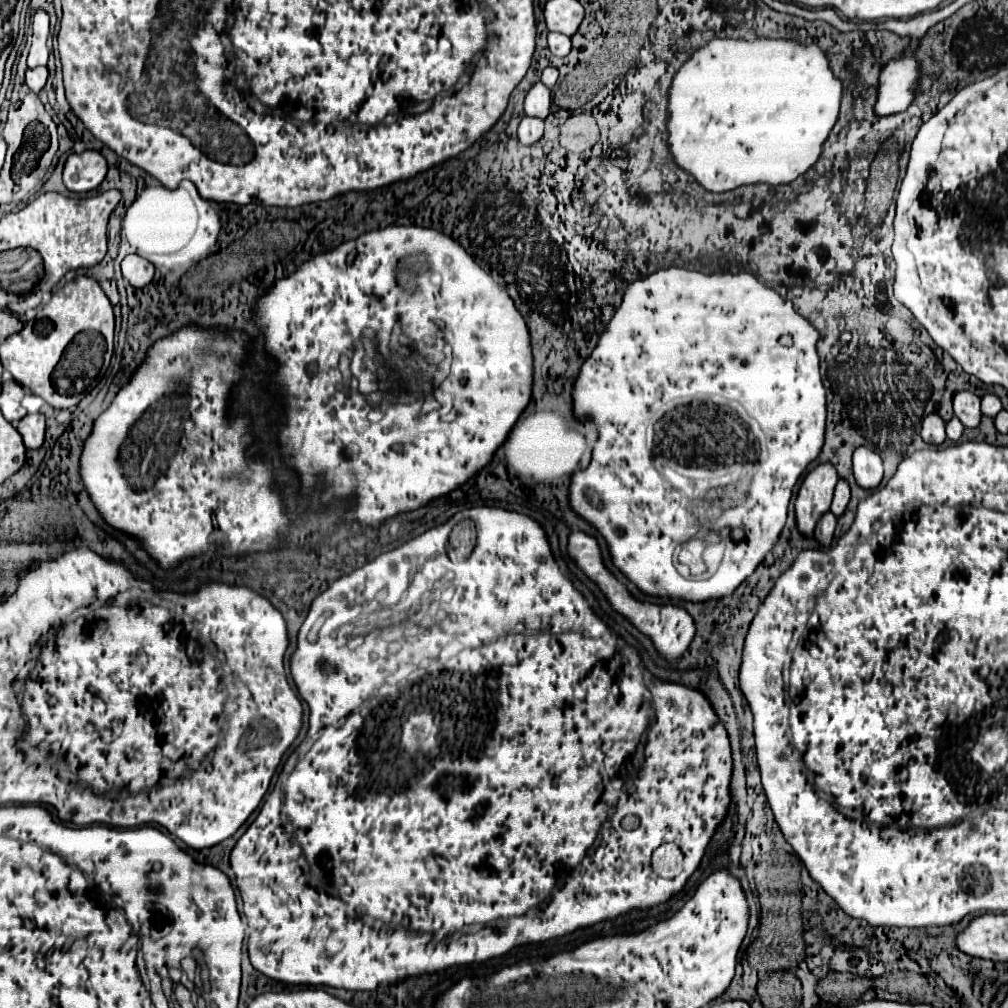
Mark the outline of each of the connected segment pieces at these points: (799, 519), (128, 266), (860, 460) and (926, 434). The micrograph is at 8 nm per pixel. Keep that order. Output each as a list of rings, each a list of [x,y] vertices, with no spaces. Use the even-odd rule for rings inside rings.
[[[830,463],[818,465],[812,473],[806,475],[796,497],[796,525],[802,537],[810,537],[818,517],[830,509],[836,483],[838,475]]]
[[[126,255],[122,261],[122,275],[132,287],[144,287],[154,277],[154,265],[140,255]]]
[[[858,447],[854,451],[854,479],[862,489],[876,489],[882,481],[882,459],[878,453]]]
[[[928,415],[922,423],[922,439],[930,445],[942,445],[946,441],[944,433],[944,421],[938,415]]]

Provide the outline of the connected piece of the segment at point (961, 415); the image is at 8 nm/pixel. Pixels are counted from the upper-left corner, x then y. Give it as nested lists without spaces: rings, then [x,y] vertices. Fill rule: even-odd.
[[[958,391],[954,395],[954,415],[962,421],[964,427],[978,427],[982,419],[980,397],[970,391]]]

